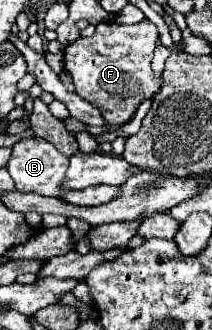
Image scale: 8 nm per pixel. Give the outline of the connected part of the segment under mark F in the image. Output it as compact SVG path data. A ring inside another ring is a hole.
M149 20L133 26L101 22L93 36L77 38L65 48L65 70L71 72L75 92L83 100L101 108L99 112L109 126L123 126L133 120L139 104L153 98L163 84L163 78L155 78L151 70L153 50L157 44L159 32Z

